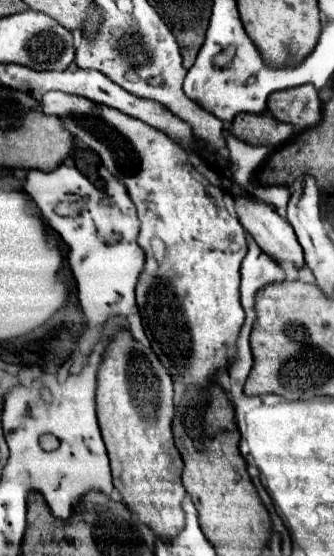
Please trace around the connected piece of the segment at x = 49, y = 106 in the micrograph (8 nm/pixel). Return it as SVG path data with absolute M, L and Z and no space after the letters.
M48 91L40 103L44 113L58 115L64 127L74 133L78 141L94 149L104 167L126 185L140 221L138 245L146 253L146 265L136 285L144 331L170 375L178 375L186 385L208 385L220 367L232 363L236 337L244 323L240 305L240 263L246 257L246 239L240 221L224 205L224 189L212 185L196 171L182 145L144 121L124 115L118 109L98 105L86 97L58 91Z

